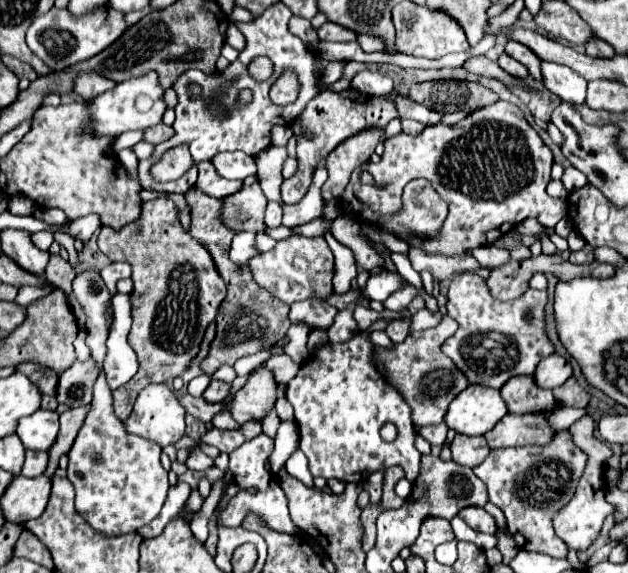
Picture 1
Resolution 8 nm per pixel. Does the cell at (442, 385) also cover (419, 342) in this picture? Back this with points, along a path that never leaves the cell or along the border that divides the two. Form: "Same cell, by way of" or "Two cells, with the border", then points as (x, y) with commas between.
Same cell, by way of (434, 387), (404, 372)

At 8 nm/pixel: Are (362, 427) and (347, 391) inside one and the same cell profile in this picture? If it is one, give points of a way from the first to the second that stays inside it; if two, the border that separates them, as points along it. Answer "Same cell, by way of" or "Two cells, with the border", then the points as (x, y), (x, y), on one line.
Same cell, by way of (359, 407)

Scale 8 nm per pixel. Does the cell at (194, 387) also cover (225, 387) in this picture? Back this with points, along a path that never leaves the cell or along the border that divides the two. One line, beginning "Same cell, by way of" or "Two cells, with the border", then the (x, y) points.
Two cells, with the border (202, 397), (202, 395), (205, 393), (205, 390), (210, 386), (212, 379)

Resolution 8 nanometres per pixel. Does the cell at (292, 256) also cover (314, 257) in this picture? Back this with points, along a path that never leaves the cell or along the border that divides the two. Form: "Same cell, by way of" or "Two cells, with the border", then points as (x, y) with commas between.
Same cell, by way of (301, 251)

